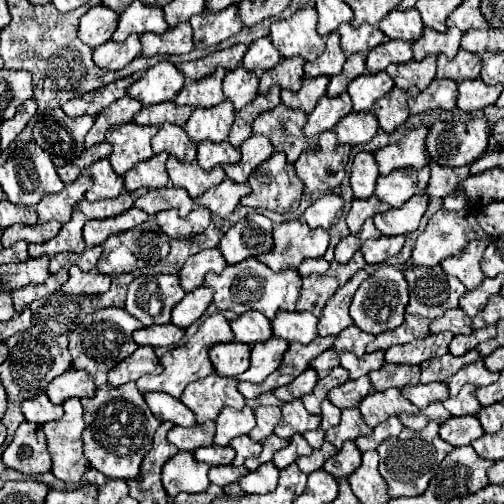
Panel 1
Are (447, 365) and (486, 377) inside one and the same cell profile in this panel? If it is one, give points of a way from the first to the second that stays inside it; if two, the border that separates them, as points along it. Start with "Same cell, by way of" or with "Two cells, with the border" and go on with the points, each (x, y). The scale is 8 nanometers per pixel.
Two cells, with the border (447, 383), (464, 366), (483, 359)

